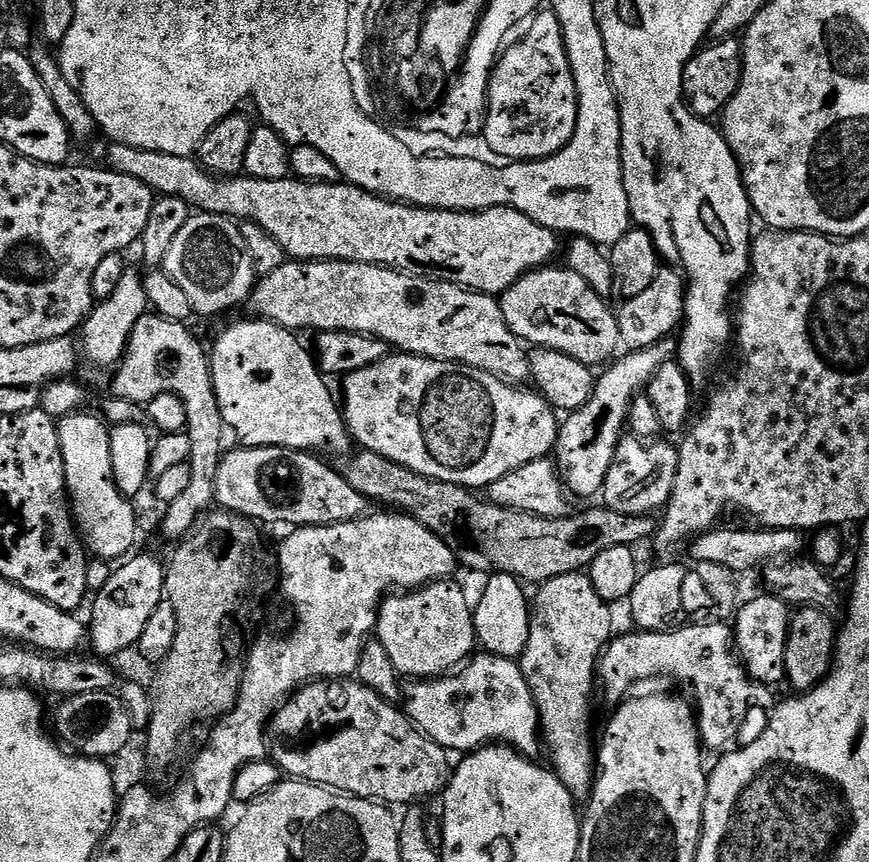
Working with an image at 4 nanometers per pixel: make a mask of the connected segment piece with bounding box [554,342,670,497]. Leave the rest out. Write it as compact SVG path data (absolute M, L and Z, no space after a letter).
M659 342L649 345L648 348L625 351L624 357L621 355L615 363L608 366L613 368L605 367L605 372L595 377L592 393L586 403L567 413L559 421L554 459L556 467L560 469L564 487L573 497L592 496L595 492L597 495L603 489L610 462L614 460L614 450L620 444L628 422L628 409L632 407L632 398L647 389L658 366L662 366L662 362L669 359L670 352L666 344Z

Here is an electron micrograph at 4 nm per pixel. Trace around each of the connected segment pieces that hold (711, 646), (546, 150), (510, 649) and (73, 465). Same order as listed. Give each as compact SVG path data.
M696 622L691 626L673 626L662 632L631 630L625 636L609 639L600 653L598 684L612 706L619 705L633 691L632 684L651 676L673 676L684 684L692 684L691 699L698 709L703 747L727 749L748 707L756 708L759 704L765 710L773 707L773 689L755 680L740 663L734 651L734 632L727 623Z
M541 10L527 21L524 30L524 37L517 44L509 43L497 55L488 83L488 102L483 118L482 140L491 140L492 147L503 159L512 162L544 159L562 151L570 142L578 122L578 90L558 18L551 10Z
M498 572L484 581L480 601L475 601L472 610L479 647L489 656L516 660L526 650L530 638L530 596L524 593L525 585L510 573Z
M81 410L59 417L58 442L62 448L64 477L76 531L80 533L85 549L93 557L113 562L127 557L133 551L136 512L132 509L133 501L122 495L114 482L110 466L110 428L99 415L96 416L91 416L88 410Z

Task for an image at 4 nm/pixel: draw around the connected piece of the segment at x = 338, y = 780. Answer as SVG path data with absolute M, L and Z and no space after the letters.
M332 678L327 682L309 682L303 685L291 699L279 705L278 711L270 720L270 736L272 739L270 744L270 756L275 763L280 765L281 773L310 784L319 784L350 796L362 796L370 800L383 802L388 806L397 806L396 804L408 806L413 802L420 802L416 800L422 799L423 796L432 796L435 792L436 795L443 793L444 789L448 787L450 779L450 764L448 768L448 759L450 759L449 753L445 751L445 749L438 747L426 733L420 731L420 729L409 720L408 715L397 707L393 701L383 700L377 692L370 690L366 685L360 683L360 681L355 678Z

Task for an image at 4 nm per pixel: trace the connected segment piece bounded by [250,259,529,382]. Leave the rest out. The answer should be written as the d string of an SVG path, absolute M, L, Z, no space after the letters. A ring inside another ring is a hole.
M293 260L278 270L259 277L252 290L250 305L261 320L271 320L289 330L316 328L317 333L346 330L365 332L409 356L425 356L435 360L453 360L459 364L486 370L509 382L529 379L528 352L525 345L506 326L497 297L484 292L471 292L460 284L421 276L414 272L399 272L385 264L353 264L350 260Z

